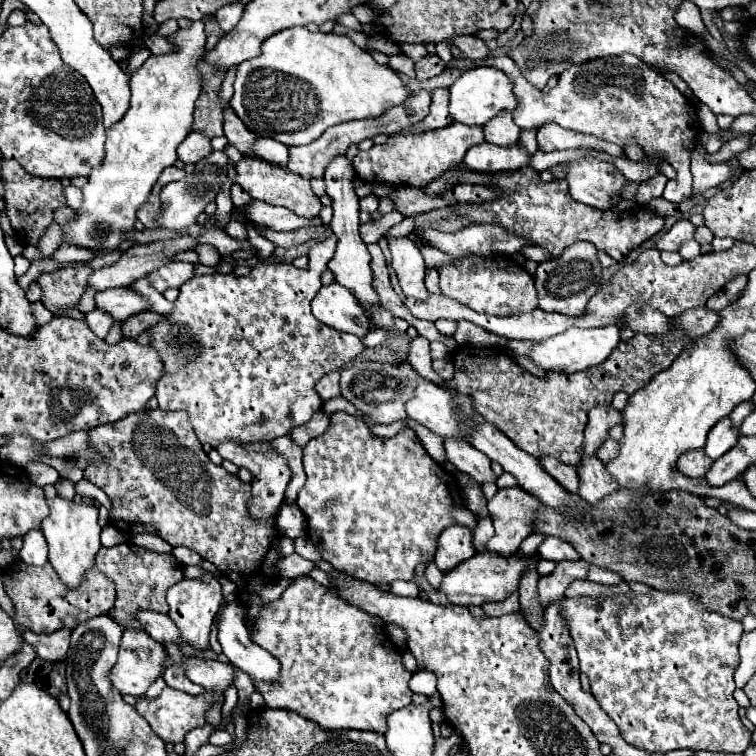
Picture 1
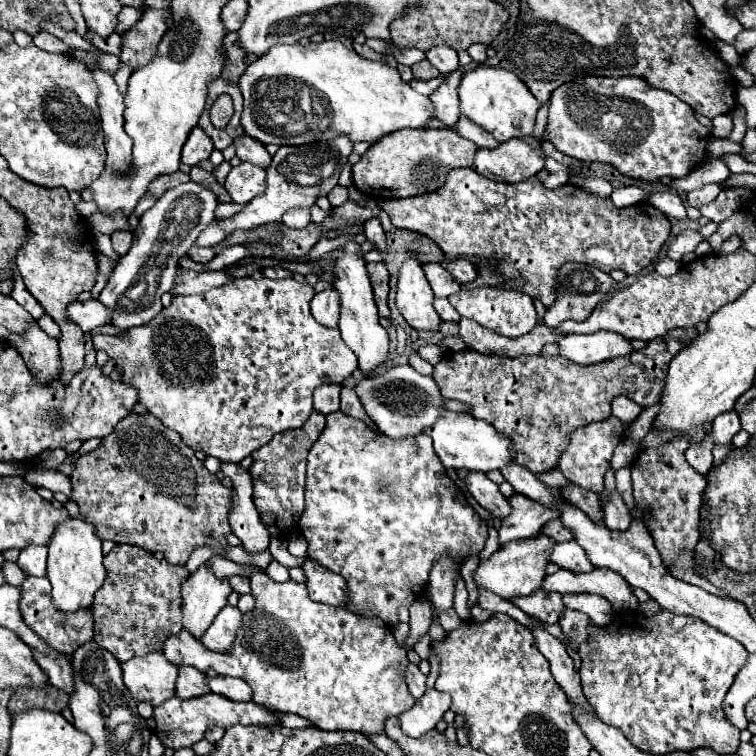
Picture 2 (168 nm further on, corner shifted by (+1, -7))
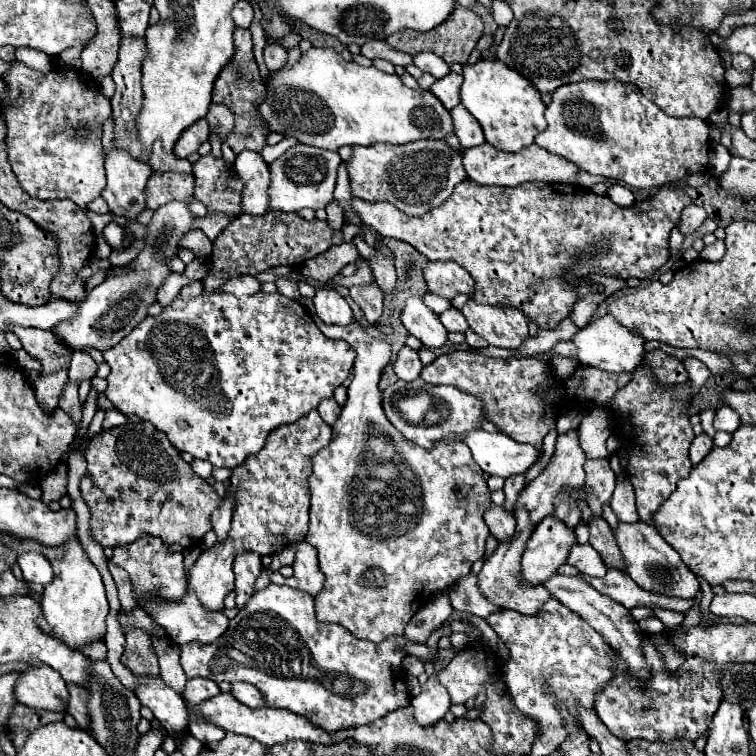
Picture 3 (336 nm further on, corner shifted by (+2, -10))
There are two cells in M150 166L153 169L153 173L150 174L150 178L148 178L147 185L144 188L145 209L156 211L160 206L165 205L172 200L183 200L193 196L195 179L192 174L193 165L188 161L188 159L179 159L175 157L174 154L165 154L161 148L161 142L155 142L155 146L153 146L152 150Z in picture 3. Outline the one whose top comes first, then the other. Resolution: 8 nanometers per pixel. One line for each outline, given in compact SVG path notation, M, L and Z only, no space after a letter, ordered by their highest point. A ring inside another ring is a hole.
M155 142L151 155L151 168L153 171L176 172L192 174L193 165L188 159L179 159L174 154L165 154L161 142Z
M153 171L144 188L145 209L156 211L172 200L191 198L194 186L193 174Z

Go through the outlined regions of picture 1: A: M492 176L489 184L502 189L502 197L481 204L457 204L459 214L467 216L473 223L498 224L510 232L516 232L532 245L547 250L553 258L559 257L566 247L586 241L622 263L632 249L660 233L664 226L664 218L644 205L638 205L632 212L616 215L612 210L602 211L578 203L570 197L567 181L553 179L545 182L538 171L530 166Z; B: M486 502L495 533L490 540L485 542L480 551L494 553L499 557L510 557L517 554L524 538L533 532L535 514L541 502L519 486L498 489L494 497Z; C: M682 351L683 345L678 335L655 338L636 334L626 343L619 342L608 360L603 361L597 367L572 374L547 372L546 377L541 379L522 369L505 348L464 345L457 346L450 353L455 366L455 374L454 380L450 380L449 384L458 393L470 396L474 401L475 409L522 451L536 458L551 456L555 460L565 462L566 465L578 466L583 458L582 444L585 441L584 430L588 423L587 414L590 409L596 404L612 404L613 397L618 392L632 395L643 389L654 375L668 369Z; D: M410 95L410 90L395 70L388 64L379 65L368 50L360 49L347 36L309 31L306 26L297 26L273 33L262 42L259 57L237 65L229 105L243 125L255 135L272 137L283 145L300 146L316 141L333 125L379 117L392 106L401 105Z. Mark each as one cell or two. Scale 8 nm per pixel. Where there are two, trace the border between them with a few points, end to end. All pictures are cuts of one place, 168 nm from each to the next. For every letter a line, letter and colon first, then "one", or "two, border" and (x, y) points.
A: one
B: one
C: one
D: one

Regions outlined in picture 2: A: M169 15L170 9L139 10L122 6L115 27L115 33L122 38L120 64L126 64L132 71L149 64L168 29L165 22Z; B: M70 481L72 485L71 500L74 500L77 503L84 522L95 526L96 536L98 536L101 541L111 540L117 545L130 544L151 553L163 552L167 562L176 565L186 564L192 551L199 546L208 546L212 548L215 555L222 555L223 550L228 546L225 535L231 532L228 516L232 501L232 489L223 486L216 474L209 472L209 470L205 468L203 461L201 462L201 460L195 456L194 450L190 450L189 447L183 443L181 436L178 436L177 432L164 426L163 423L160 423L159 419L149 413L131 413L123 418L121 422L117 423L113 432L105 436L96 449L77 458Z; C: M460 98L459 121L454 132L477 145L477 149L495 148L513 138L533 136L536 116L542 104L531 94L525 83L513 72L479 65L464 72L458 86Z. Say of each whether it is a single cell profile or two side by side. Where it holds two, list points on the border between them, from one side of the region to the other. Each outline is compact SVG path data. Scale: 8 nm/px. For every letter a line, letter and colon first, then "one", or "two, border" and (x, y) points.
A: two, border (142, 10), (136, 23), (120, 34)
B: one
C: two, border (460, 115), (462, 114), (479, 124), (499, 142)

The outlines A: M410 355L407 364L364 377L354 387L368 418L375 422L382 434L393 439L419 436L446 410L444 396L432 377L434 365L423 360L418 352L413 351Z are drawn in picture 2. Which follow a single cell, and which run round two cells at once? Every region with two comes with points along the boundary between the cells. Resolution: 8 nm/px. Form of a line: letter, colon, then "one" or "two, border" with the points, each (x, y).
A: two, border (407, 363), (416, 371), (431, 376)

